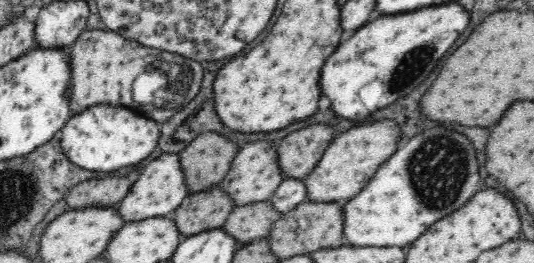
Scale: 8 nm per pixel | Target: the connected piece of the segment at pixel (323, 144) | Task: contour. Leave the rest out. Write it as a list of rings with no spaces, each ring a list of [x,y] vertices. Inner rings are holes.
[[[316,124],[291,132],[280,139],[277,158],[285,178],[306,178],[315,168],[328,145],[336,138],[336,132],[328,124]]]

